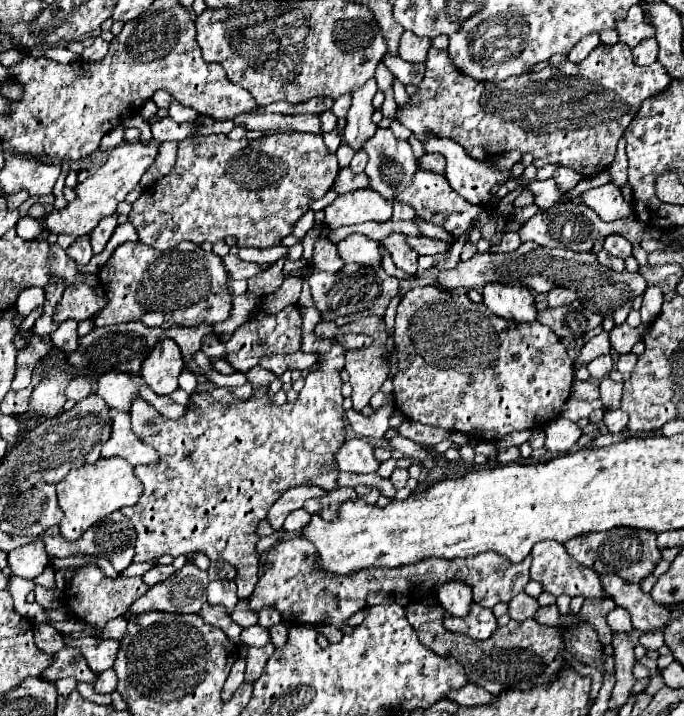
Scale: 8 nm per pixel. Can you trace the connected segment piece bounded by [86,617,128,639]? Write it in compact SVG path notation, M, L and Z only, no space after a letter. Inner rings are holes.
M120 617L120 619L112 619L102 631L96 631L94 627L86 627L86 631L90 631L90 635L92 633L100 633L100 637L102 639L122 639L124 637L124 633L126 633L126 619L124 617Z

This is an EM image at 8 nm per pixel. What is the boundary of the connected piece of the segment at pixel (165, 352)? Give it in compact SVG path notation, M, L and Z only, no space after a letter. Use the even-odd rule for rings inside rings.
M162 339L142 363L142 377L158 395L170 395L178 389L178 375L182 373L182 353L172 339Z

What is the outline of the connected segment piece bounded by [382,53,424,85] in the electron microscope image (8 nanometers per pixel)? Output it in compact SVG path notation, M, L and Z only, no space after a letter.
M390 53L384 55L382 63L386 65L386 69L400 79L404 85L418 85L422 81L424 75L424 65L416 65L416 63L406 63L400 57L394 57Z

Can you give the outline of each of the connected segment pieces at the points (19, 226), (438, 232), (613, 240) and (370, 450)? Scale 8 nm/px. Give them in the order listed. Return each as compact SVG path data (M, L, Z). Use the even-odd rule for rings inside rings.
M24 217L15 226L17 236L25 240L33 240L43 231L41 219Z
M418 219L418 225L420 225L420 229L422 229L422 233L424 233L426 237L440 239L440 241L446 241L446 243L454 243L454 241L456 241L454 235L448 235L448 231L442 229L442 227L438 227L438 225L432 225L432 223L420 221L420 219Z
M608 235L604 239L604 249L610 253L610 255L616 255L616 257L630 257L632 255L632 245L630 241L622 239L622 235Z
M364 439L346 441L336 453L336 467L350 473L374 473L380 461L374 457L374 447Z

